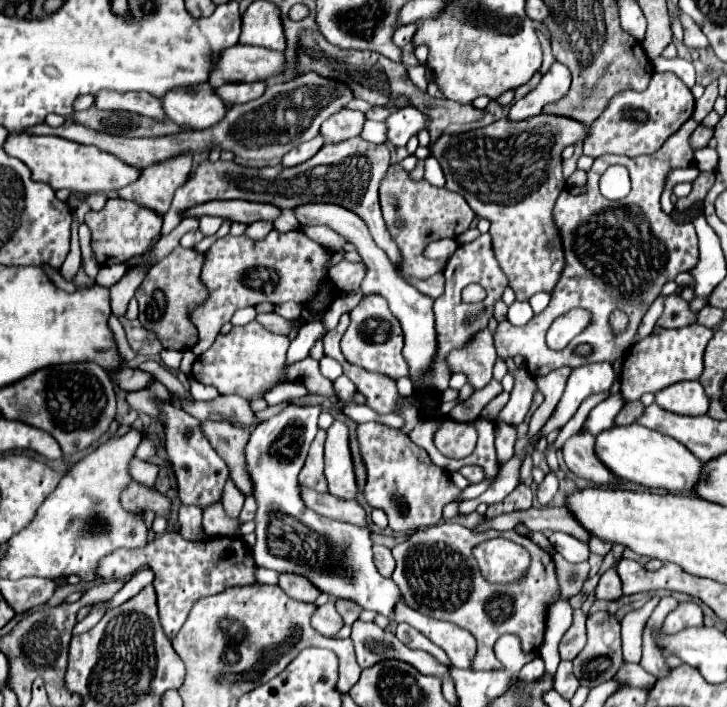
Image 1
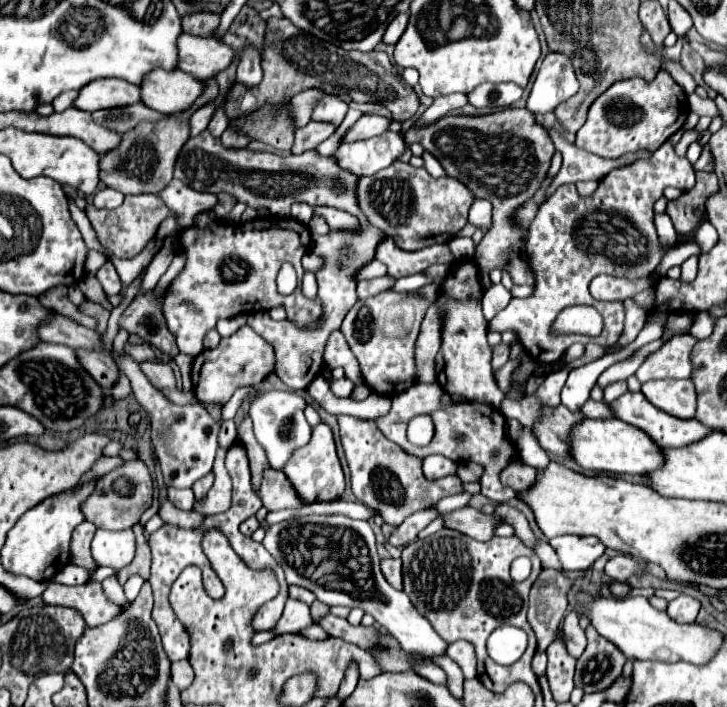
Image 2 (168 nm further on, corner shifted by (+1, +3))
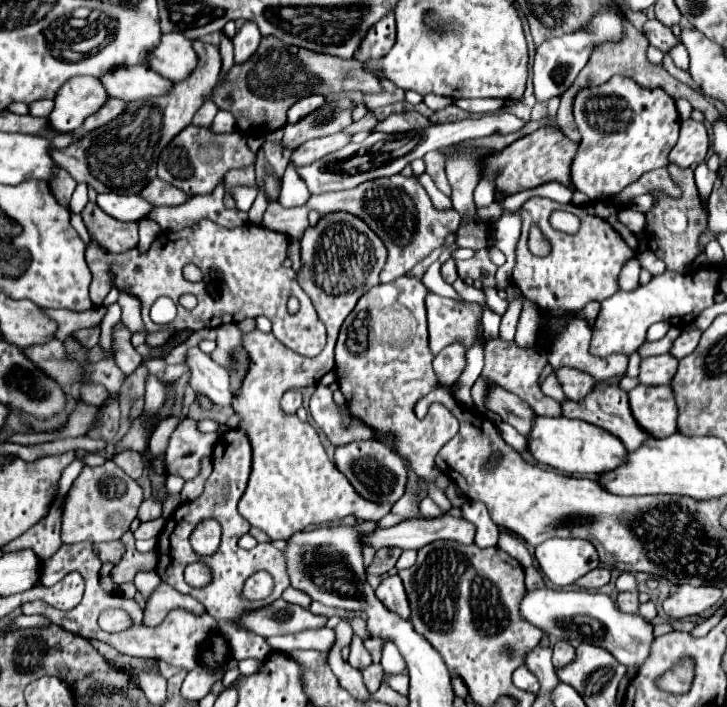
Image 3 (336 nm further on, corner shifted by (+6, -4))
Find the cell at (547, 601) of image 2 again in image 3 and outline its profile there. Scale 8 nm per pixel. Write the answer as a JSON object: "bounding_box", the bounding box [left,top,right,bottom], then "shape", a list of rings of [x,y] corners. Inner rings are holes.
{"bounding_box":[524,566,544,590],"shape":[[[528,566],[528,568],[524,568],[524,574],[526,574],[524,584],[526,584],[528,590],[536,590],[538,586],[544,586],[544,580],[542,580],[542,574],[540,574],[538,568]]]}

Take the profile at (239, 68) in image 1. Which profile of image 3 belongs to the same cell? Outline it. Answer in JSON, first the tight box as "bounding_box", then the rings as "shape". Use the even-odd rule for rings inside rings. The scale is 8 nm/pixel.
{"bounding_box":[146,34,196,82],"shape":[[[162,34],[158,46],[146,56],[146,66],[172,82],[180,82],[194,70],[196,52],[192,42],[182,38],[182,34]]]}

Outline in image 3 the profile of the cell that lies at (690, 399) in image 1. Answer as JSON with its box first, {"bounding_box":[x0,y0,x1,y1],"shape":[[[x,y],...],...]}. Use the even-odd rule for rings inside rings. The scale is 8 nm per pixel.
{"bounding_box":[628,386,678,438],"shape":[[[636,386],[628,392],[630,410],[642,430],[654,438],[670,436],[676,430],[678,408],[668,386]]]}

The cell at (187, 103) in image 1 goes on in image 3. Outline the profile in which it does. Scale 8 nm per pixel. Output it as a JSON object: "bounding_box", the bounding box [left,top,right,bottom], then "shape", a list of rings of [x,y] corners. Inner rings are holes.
{"bounding_box":[100,64,172,102],"shape":[[[140,64],[118,66],[108,74],[100,76],[100,82],[108,96],[114,96],[126,102],[148,98],[148,96],[162,96],[172,86],[170,80],[162,78],[160,74],[154,74],[150,68]]]}

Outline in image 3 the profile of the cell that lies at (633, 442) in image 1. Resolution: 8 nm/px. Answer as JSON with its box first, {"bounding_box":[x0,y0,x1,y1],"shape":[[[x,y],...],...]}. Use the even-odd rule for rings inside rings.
{"bounding_box":[526,416,626,474],"shape":[[[534,416],[532,430],[526,436],[528,452],[540,462],[564,474],[602,474],[606,470],[614,470],[626,458],[626,448],[618,438],[606,434],[598,426],[590,426],[588,422],[570,420],[564,416],[548,418],[548,416]]]}

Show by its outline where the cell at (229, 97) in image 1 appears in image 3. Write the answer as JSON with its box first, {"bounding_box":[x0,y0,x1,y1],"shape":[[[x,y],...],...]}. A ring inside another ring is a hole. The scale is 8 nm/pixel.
{"bounding_box":[234,22,262,62],"shape":[[[246,22],[234,36],[234,60],[246,62],[246,58],[250,58],[250,54],[254,54],[254,50],[258,48],[260,38],[262,36],[256,22]]]}

